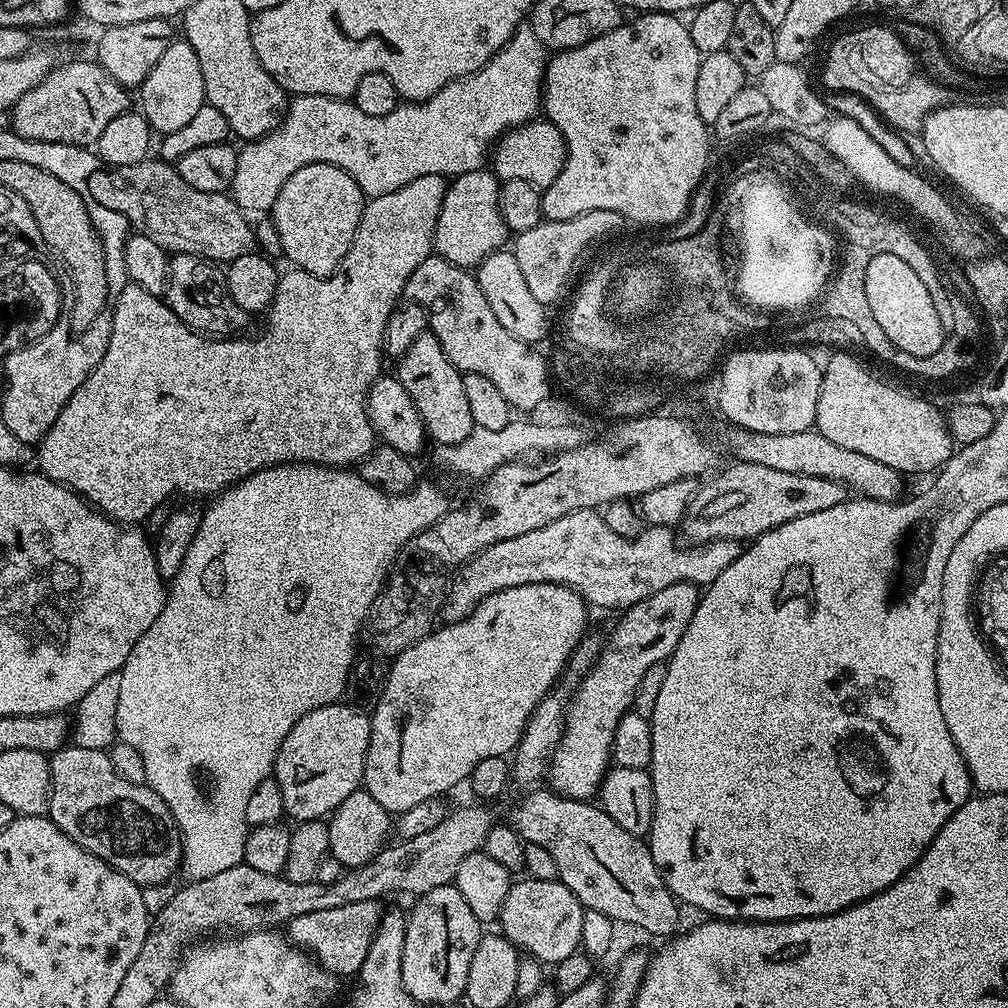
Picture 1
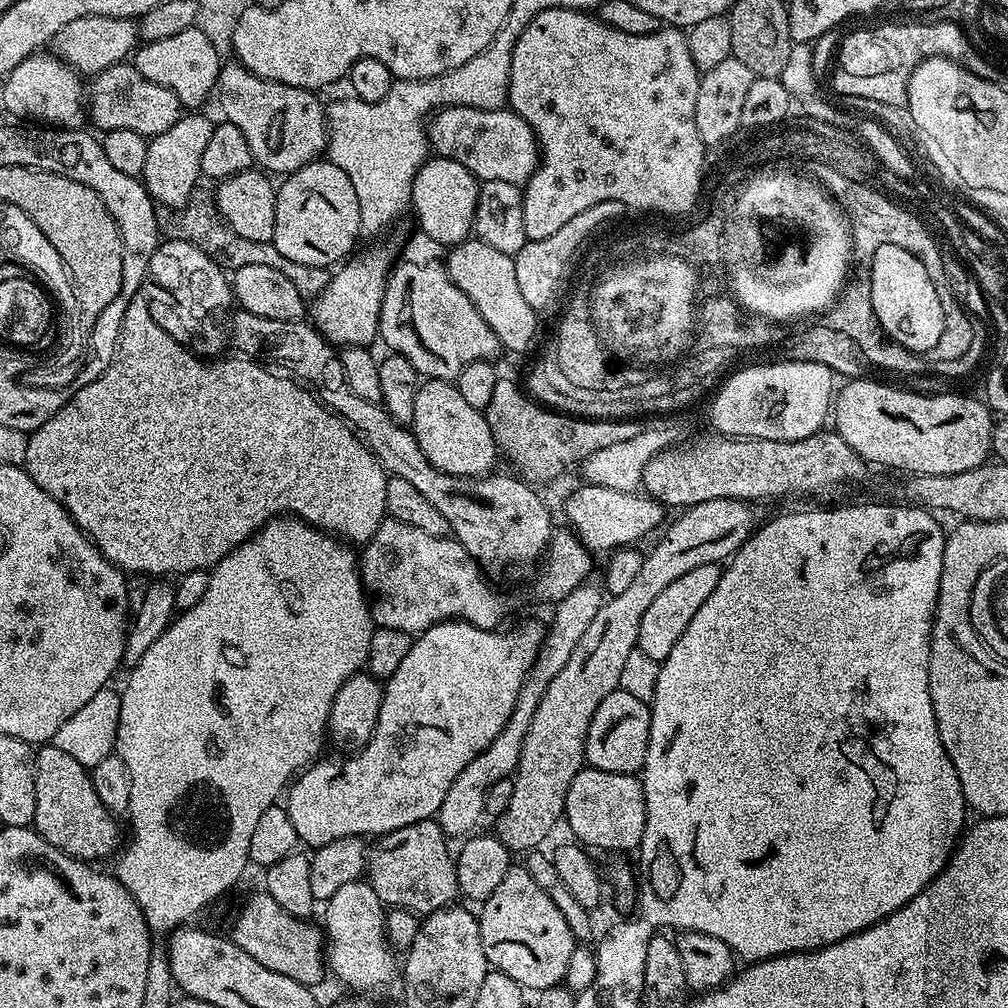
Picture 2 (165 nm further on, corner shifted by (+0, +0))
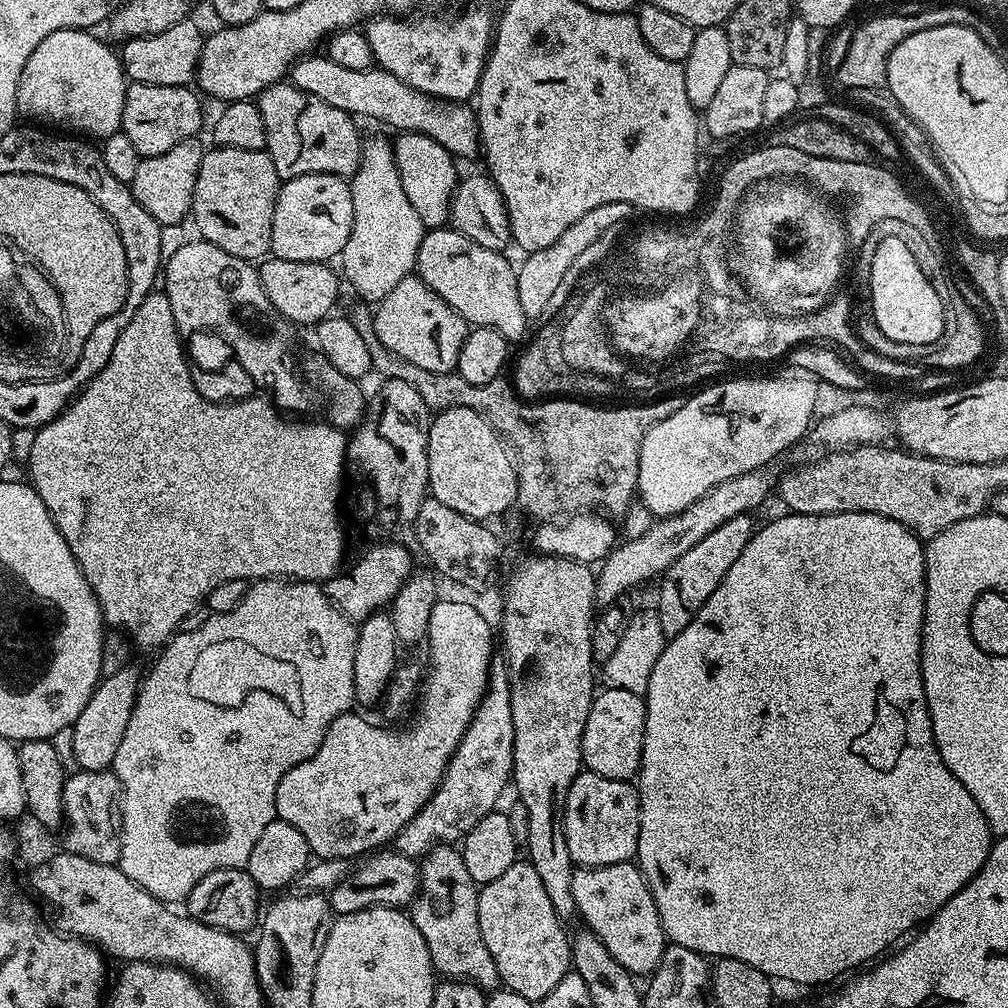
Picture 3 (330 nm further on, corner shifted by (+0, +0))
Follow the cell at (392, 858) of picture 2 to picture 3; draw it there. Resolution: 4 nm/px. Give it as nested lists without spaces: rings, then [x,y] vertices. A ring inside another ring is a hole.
[[[451,843],[436,845],[419,861],[420,892],[410,905],[410,915],[418,934],[426,938],[432,966],[441,977],[467,980],[481,990],[492,990],[500,984],[498,966],[482,942],[478,926],[478,898],[480,893],[466,862]]]

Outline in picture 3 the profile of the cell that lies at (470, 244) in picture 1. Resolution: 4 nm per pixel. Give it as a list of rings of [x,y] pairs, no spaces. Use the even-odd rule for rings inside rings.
[[[402,132],[395,138],[397,140],[392,144],[392,153],[396,155],[398,178],[402,178],[402,190],[406,190],[410,206],[414,206],[418,218],[422,218],[425,229],[445,227],[450,220],[452,196],[456,193],[458,183],[457,161],[451,152],[434,142],[434,138],[426,138],[426,134]]]

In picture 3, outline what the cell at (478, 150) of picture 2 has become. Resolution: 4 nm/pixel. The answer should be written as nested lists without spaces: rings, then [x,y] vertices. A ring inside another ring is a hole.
[[[305,54],[292,65],[290,83],[306,94],[314,94],[314,98],[322,98],[330,106],[338,106],[338,110],[347,112],[353,118],[365,116],[368,120],[377,120],[380,124],[389,124],[397,133],[417,132],[426,134],[426,138],[434,138],[453,157],[472,156],[481,151],[480,125],[475,111],[464,102],[437,102],[431,96],[406,86],[394,74],[384,68],[373,66],[366,70],[350,70],[346,66],[338,66],[326,54]]]

